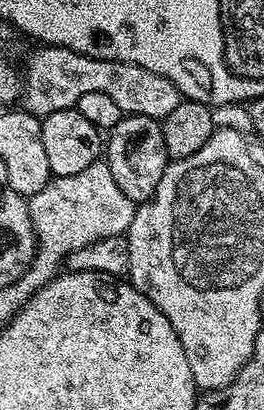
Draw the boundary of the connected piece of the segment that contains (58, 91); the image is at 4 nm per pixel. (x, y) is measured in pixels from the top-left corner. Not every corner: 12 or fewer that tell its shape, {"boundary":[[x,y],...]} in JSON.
{"boundary":[[37,46],[23,110],[43,117],[107,93],[124,115],[163,120],[182,96],[133,63]]}

